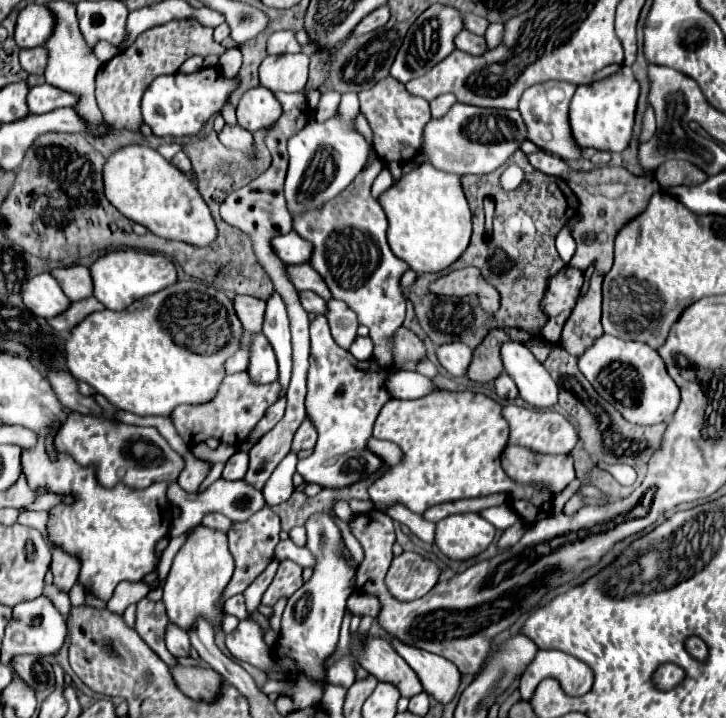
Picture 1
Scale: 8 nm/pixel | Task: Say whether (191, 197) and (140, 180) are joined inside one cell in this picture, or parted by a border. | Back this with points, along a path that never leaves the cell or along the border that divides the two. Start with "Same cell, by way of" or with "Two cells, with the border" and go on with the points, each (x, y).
Same cell, by way of (167, 184)

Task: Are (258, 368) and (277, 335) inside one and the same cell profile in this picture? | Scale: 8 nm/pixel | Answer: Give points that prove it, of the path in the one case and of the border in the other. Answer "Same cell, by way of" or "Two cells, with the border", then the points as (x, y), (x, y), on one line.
Two cells, with the border (262, 333), (270, 342), (270, 347), (273, 347), (273, 350), (275, 351), (276, 359), (278, 362), (278, 381)

